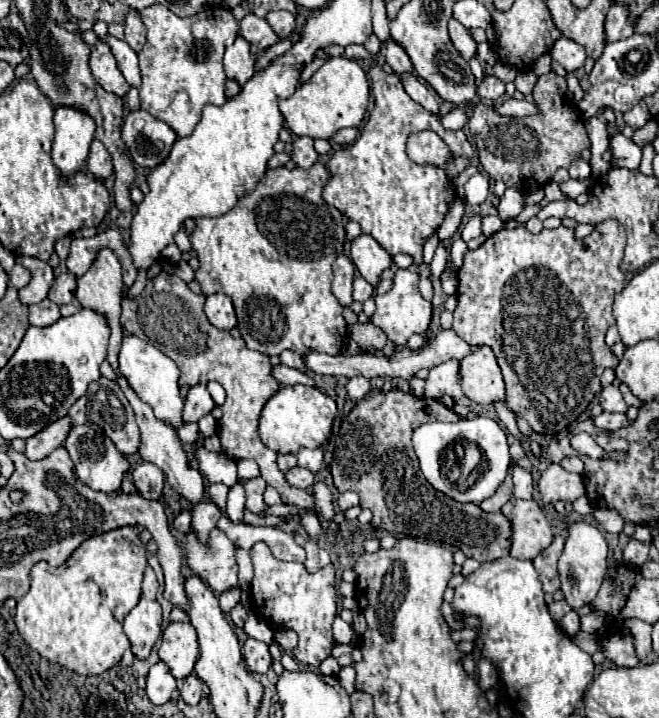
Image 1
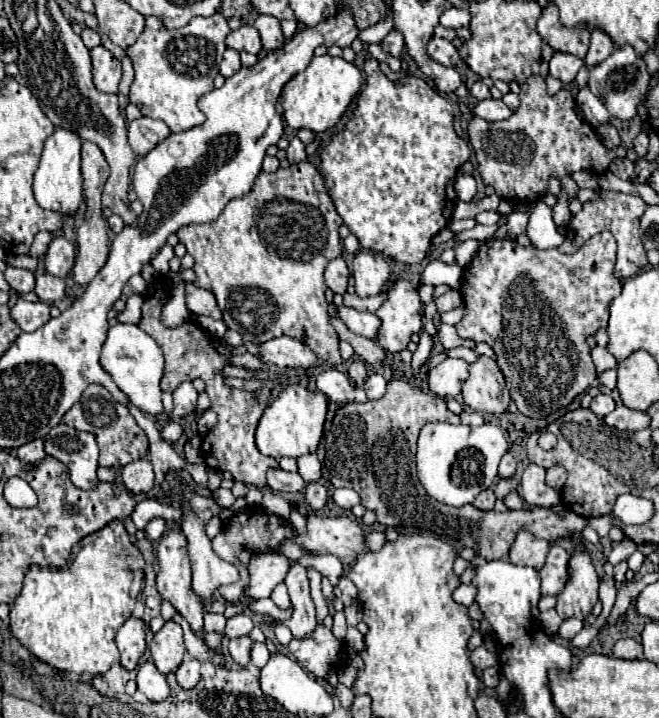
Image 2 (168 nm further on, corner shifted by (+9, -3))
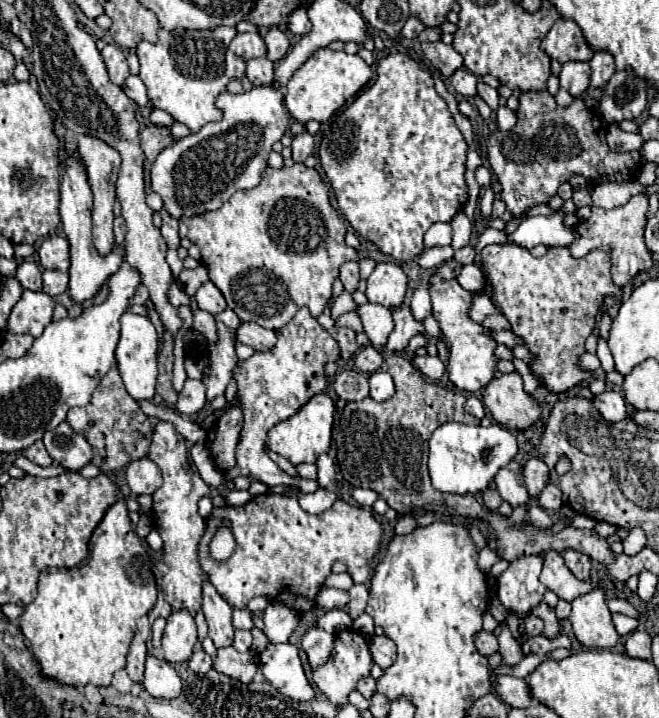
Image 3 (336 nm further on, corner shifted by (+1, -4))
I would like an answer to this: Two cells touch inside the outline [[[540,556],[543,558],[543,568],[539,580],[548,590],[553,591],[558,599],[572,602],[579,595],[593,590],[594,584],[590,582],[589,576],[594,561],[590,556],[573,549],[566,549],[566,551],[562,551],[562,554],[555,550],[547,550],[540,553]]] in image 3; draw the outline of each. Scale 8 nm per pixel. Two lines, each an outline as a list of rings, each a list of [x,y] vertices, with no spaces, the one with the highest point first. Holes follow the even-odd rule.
[[[566,549],[562,551],[562,557],[565,566],[579,579],[580,581],[590,581],[590,570],[594,561],[590,556],[584,555],[579,551],[573,549]]]
[[[555,550],[540,553],[543,558],[543,568],[539,580],[548,590],[553,591],[558,599],[572,602],[573,599],[593,590],[590,581],[580,581],[565,566],[562,554]]]

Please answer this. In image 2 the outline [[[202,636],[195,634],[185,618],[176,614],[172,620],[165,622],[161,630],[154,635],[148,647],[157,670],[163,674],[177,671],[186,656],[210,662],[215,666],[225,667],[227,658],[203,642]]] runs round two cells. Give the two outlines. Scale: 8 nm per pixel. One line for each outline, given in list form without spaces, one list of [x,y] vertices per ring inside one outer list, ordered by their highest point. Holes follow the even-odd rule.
[[[176,614],[173,618],[174,622],[181,625],[184,633],[184,644],[186,646],[187,656],[200,660],[201,663],[210,662],[215,666],[225,667],[227,664],[227,658],[222,652],[217,652],[213,648],[210,648],[203,642],[202,636],[195,634],[185,618],[181,617],[181,614]]]
[[[173,619],[166,621],[147,645],[151,651],[151,661],[165,675],[177,671],[187,656],[183,630]]]

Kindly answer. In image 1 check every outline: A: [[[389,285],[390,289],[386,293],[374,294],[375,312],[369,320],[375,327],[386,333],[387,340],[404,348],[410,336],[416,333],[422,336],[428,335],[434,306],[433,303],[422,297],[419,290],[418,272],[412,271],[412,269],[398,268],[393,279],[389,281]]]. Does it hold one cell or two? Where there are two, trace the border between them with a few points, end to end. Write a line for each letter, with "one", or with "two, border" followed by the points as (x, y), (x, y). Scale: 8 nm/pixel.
A: one

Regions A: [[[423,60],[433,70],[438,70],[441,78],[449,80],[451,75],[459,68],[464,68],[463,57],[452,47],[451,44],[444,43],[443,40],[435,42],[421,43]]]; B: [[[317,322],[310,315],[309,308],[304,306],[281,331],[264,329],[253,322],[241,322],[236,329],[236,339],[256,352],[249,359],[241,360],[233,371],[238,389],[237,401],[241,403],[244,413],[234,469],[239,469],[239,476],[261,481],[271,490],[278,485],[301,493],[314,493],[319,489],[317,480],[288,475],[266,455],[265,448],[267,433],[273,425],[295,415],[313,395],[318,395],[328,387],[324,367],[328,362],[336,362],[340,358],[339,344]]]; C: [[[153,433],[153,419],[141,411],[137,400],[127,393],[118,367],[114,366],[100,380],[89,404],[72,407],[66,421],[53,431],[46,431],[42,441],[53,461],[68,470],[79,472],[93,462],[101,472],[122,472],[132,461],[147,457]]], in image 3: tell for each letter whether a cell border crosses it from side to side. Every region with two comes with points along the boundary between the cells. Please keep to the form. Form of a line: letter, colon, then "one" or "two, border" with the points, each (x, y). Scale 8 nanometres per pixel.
A: one
B: two, border (277, 332), (276, 342), (269, 350), (256, 352)
C: two, border (66, 419), (66, 422), (89, 443), (92, 448), (92, 461)

